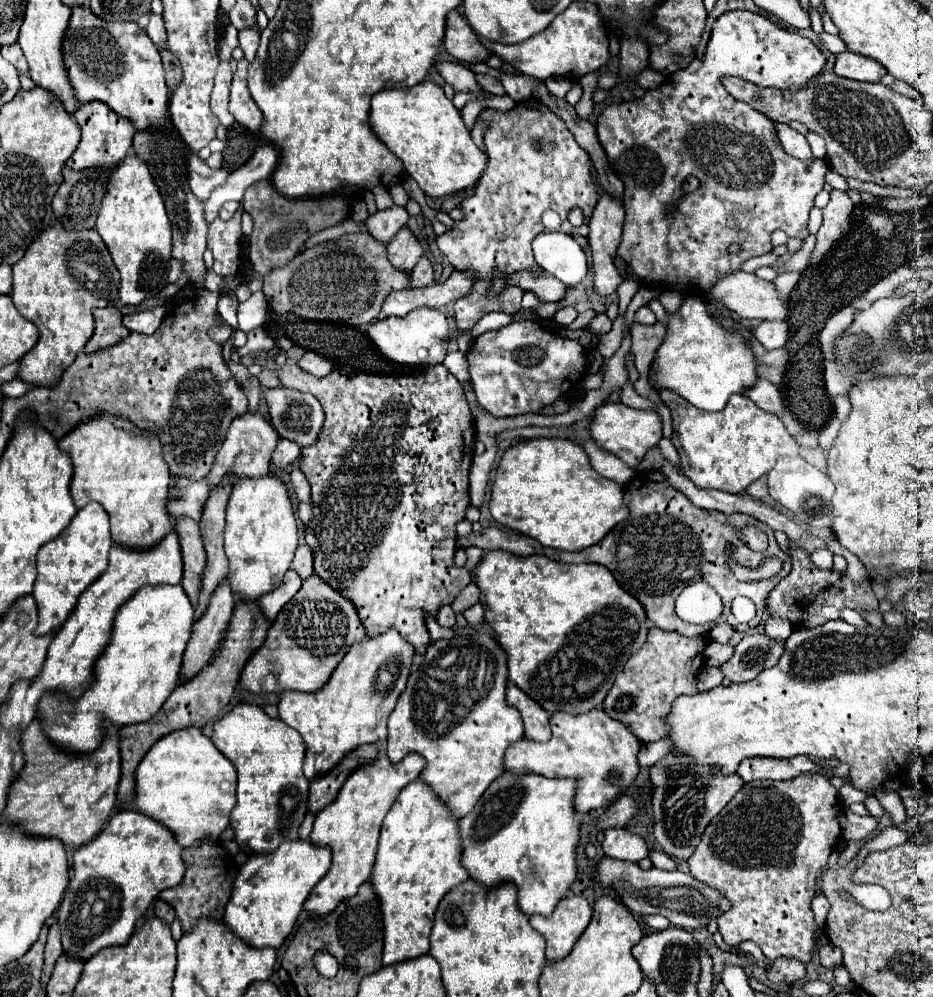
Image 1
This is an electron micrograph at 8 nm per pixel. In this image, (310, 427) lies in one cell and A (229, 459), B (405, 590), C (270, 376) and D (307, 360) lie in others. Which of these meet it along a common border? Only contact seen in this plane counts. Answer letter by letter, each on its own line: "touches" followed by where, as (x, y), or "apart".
A: touches (273, 426)
B: touches (321, 409)
C: touches (273, 388)
D: apart

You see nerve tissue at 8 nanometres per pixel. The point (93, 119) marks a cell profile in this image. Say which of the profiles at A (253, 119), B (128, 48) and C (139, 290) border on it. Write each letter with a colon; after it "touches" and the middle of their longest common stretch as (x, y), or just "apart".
A: apart
B: touches (112, 109)
C: touches (121, 160)

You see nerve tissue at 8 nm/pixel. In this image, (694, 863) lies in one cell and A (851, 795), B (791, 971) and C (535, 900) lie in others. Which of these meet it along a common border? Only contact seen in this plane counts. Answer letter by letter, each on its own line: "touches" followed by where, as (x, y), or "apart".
A: touches (839, 800)
B: touches (789, 957)
C: apart

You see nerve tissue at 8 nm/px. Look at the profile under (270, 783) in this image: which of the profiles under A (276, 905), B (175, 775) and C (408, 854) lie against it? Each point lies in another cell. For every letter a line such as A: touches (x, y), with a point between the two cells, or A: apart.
A: touches (275, 848)
B: touches (236, 775)
C: apart

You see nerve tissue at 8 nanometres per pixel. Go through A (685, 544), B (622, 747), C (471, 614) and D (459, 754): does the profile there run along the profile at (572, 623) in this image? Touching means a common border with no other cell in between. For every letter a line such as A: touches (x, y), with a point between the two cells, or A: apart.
A: touches (581, 562)
B: touches (546, 709)
C: touches (484, 609)
D: touches (505, 653)

